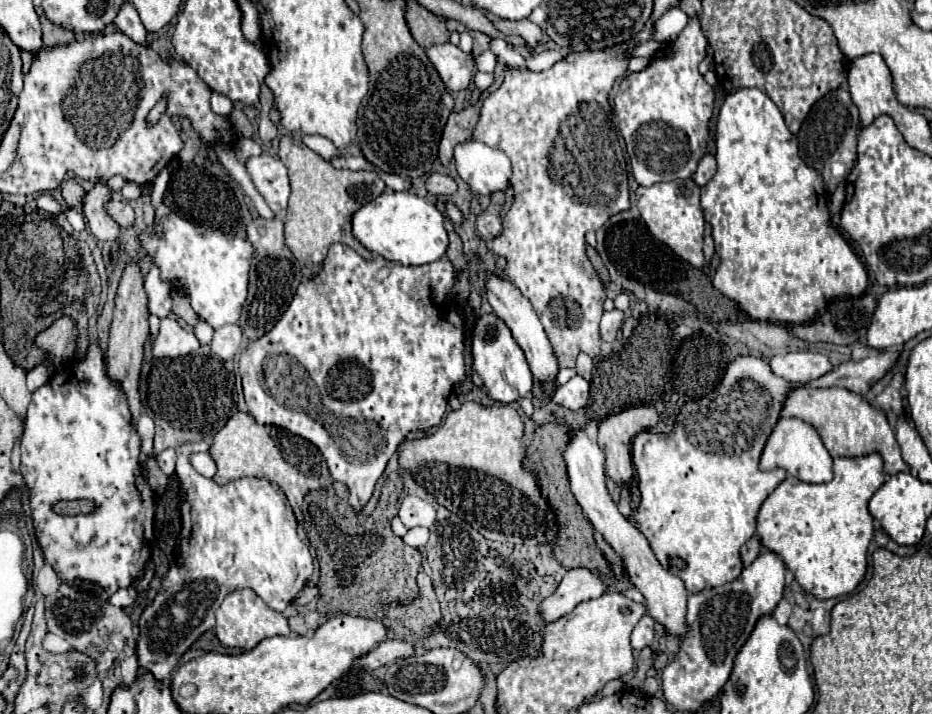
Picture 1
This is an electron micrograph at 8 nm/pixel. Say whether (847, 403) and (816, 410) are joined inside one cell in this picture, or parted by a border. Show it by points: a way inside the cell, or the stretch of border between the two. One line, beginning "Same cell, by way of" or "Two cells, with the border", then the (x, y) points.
Same cell, by way of (832, 396)

